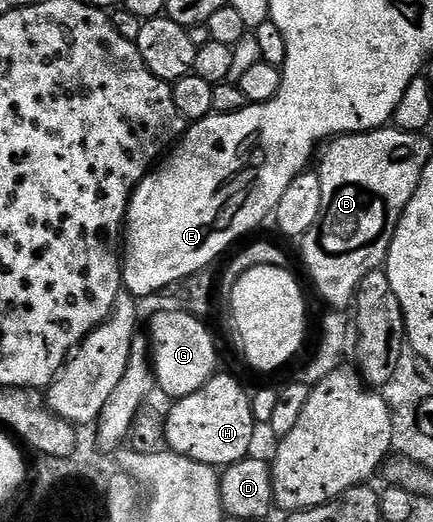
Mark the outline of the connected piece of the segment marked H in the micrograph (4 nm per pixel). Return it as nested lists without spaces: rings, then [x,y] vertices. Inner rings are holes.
[[[218,373],[195,393],[176,400],[174,407],[167,411],[165,420],[165,438],[168,450],[179,453],[183,457],[189,457],[191,461],[211,465],[218,469],[224,469],[237,463],[240,459],[250,458],[253,447],[253,401],[250,392],[245,392],[245,387],[233,375]]]

